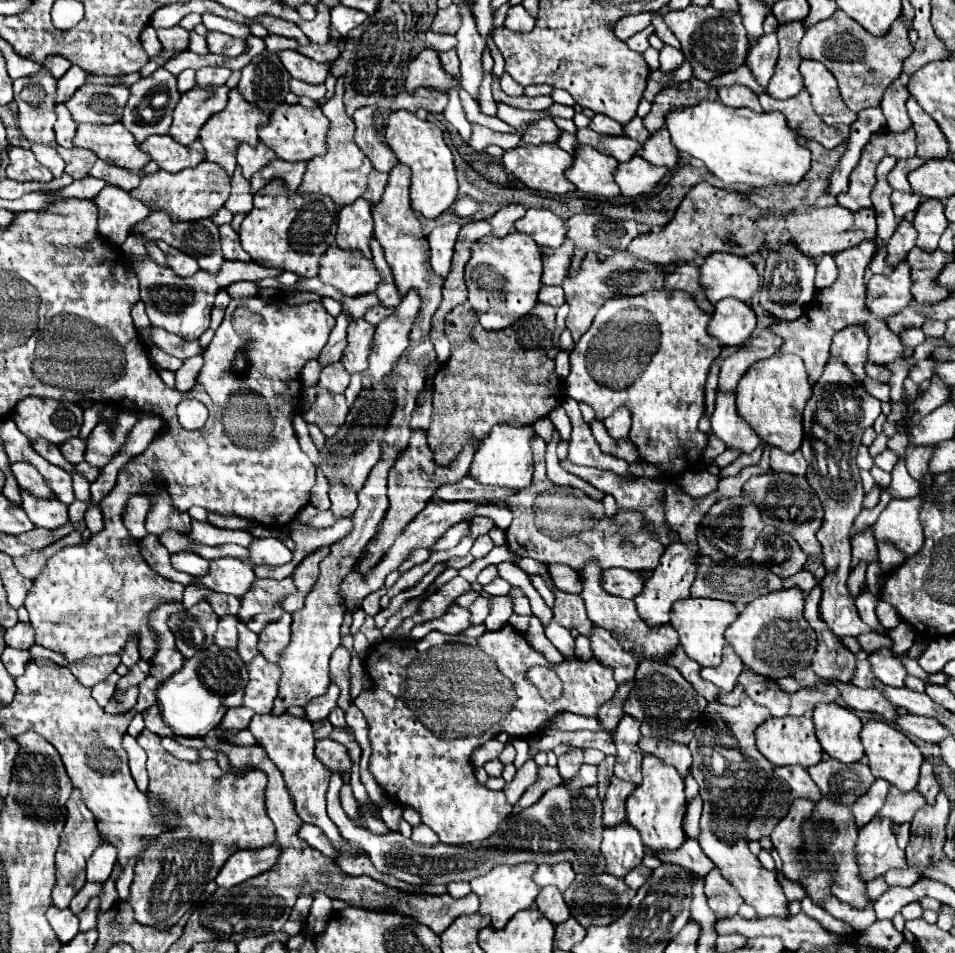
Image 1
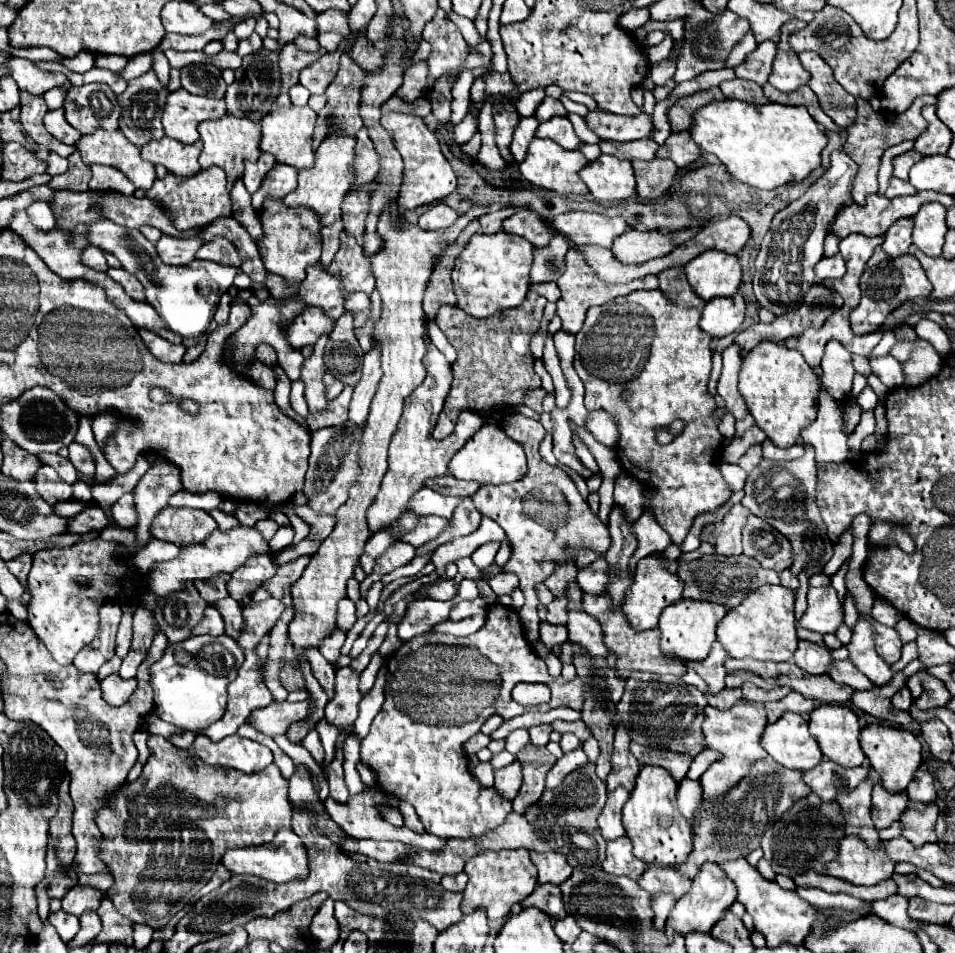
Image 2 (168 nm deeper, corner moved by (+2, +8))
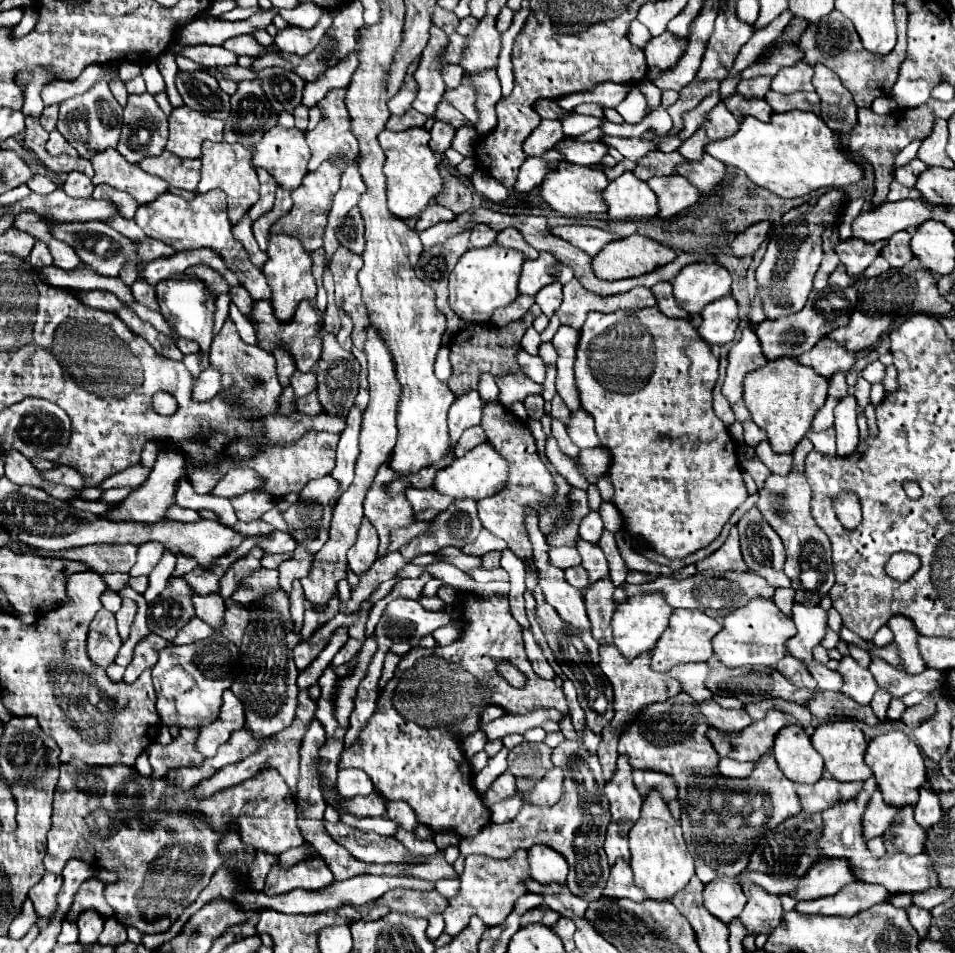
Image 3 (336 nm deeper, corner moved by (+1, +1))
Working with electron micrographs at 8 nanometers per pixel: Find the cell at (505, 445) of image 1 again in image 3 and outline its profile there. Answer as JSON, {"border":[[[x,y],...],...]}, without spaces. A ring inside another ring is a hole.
{"border":[[[488,442],[476,446],[474,450],[466,452],[462,458],[454,458],[454,462],[442,470],[438,470],[434,478],[434,490],[446,494],[450,498],[472,498],[482,500],[500,492],[508,482],[508,462],[492,450]],[[494,492],[494,494],[492,494]]]}

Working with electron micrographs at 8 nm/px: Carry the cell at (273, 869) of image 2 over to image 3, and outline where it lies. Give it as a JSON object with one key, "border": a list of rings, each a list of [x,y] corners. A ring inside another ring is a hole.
{"border":[[[308,858],[298,862],[298,866],[284,868],[280,862],[276,862],[266,878],[266,884],[272,888],[264,888],[264,894],[284,894],[296,888],[302,890],[322,890],[334,882],[334,874],[326,866],[322,858]]]}

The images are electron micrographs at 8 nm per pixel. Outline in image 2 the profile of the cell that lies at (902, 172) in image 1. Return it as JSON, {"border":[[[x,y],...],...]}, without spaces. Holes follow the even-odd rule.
{"border":[[[907,151],[907,153],[903,153],[903,155],[899,155],[895,161],[893,161],[893,175],[895,177],[899,177],[899,179],[903,179],[903,181],[907,181],[907,173],[909,173],[909,169],[921,159],[923,155],[919,155],[917,151]]]}

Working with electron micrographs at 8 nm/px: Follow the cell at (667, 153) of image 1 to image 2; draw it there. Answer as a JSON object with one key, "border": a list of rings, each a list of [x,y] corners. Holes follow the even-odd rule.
{"border":[[[679,131],[667,137],[667,141],[659,147],[657,157],[671,159],[677,167],[687,167],[689,163],[701,157],[701,149],[691,141],[687,131]]]}

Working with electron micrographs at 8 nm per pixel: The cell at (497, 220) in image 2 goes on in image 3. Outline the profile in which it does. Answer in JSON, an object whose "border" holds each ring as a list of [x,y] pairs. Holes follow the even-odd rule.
{"border":[[[478,224],[470,232],[470,244],[474,248],[486,248],[486,246],[494,244],[494,240],[496,240],[496,232],[486,224]]]}

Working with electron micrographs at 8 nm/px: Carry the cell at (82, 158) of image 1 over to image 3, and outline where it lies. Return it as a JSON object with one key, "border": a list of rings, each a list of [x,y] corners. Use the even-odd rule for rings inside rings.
{"border":[[[70,172],[62,190],[70,196],[70,198],[92,198],[92,190],[94,184],[88,176],[80,174],[80,172]]]}

